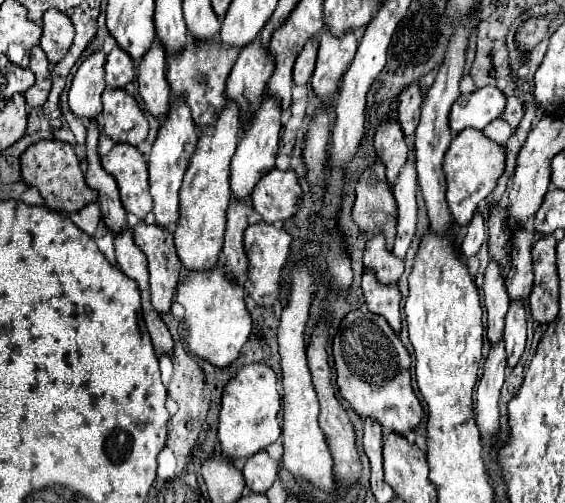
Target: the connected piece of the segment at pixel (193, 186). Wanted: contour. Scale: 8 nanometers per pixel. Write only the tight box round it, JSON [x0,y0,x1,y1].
[175,103,239,271]

